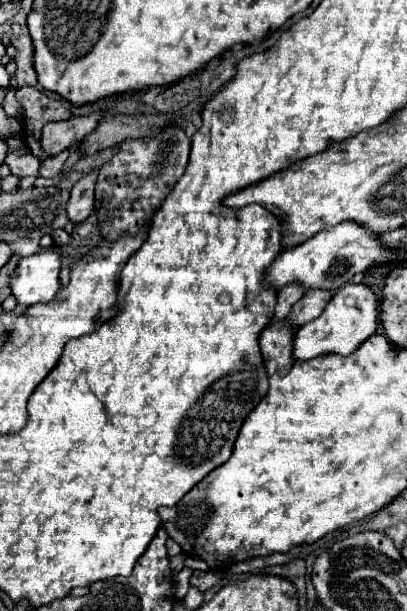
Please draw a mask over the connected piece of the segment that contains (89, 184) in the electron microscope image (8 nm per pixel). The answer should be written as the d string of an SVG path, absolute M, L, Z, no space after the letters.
M97 170L83 176L71 190L71 198L67 202L67 218L75 224L87 220L87 216L93 212L93 192L95 192L95 180Z

